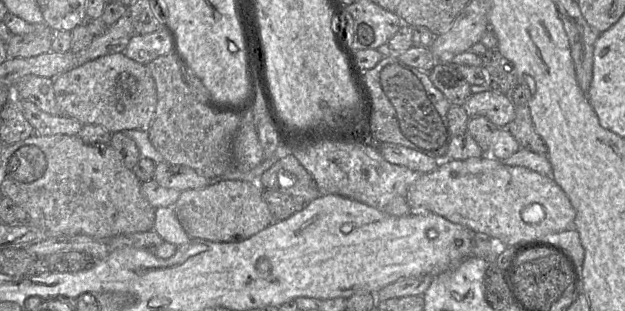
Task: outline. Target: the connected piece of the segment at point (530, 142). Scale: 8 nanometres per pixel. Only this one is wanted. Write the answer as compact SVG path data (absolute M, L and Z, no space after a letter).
M528 105L515 106L515 112L514 120L506 126L506 129L517 140L521 148L547 155L547 146L533 126Z

